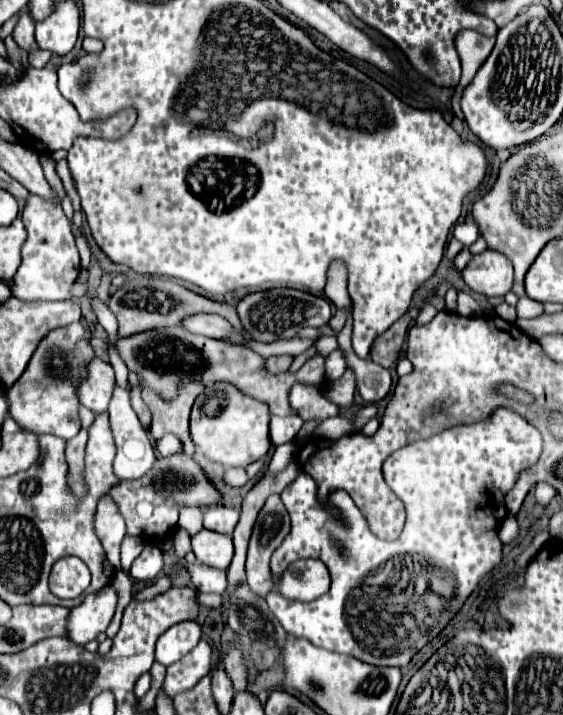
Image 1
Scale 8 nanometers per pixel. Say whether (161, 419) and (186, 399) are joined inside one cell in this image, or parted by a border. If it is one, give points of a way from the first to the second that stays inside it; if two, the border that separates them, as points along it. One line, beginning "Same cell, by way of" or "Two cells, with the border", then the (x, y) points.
Same cell, by way of (173, 410)

